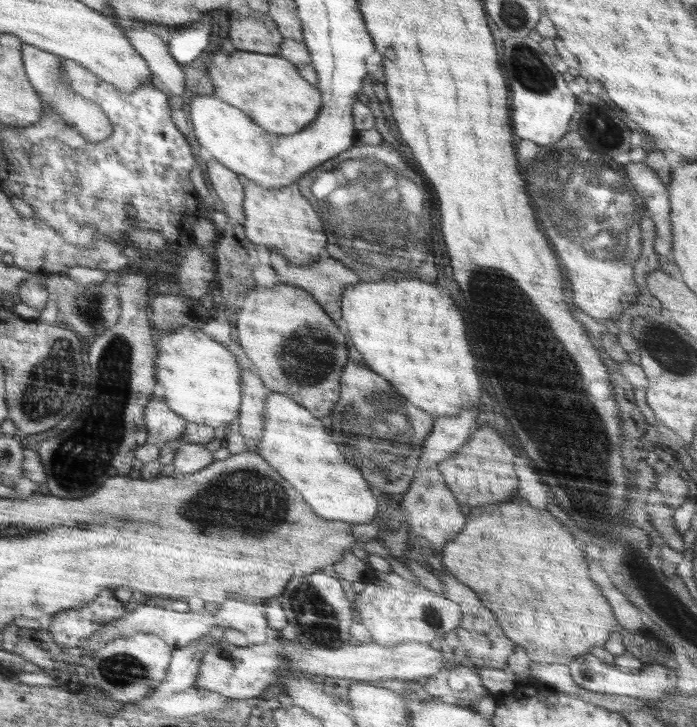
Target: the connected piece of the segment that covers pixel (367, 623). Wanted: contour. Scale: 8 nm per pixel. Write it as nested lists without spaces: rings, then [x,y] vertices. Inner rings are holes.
[[[370,566],[364,572],[363,580],[365,588],[356,595],[352,608],[356,618],[368,630],[372,643],[389,647],[406,642],[441,642],[446,634],[458,629],[462,621],[458,603],[426,589],[422,584],[402,579],[397,573],[376,571]]]

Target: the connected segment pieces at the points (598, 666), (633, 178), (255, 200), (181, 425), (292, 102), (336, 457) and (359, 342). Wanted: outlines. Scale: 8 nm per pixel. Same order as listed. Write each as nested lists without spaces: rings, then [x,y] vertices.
[[[590,653],[582,654],[568,664],[570,674],[574,682],[580,688],[586,688],[590,692],[600,692],[600,694],[622,694],[632,698],[657,700],[673,692],[679,692],[677,688],[677,674],[673,669],[660,665],[657,662],[649,667],[642,667],[638,674],[624,673],[614,667],[614,664],[604,662]]]
[[[630,162],[623,166],[627,180],[634,185],[635,192],[645,204],[644,212],[654,223],[657,233],[653,249],[658,254],[672,257],[672,231],[670,222],[670,205],[668,190],[652,170],[644,162]]]
[[[239,175],[238,180],[245,194],[242,204],[245,218],[243,229],[248,240],[270,251],[278,251],[289,263],[297,265],[309,265],[325,254],[328,239],[322,221],[308,199],[302,196],[297,181],[280,188],[267,189],[244,175]]]
[[[152,398],[145,406],[144,424],[154,440],[174,442],[180,438],[187,422],[166,406],[164,398]]]
[[[251,51],[216,52],[206,62],[206,70],[212,78],[217,98],[239,108],[260,128],[274,134],[295,135],[318,116],[323,105],[316,86],[306,82],[296,65],[280,55]]]
[[[270,394],[265,398],[263,429],[257,444],[257,453],[302,494],[306,505],[309,505],[321,518],[352,524],[366,524],[378,518],[379,499],[373,495],[372,488],[364,480],[362,473],[343,456],[336,441],[332,440],[329,429],[321,419],[312,416],[307,408],[294,402],[286,395]]]
[[[420,278],[376,279],[374,282],[360,281],[347,286],[342,293],[341,326],[351,338],[356,350],[362,354],[370,370],[384,376],[392,386],[398,388],[412,404],[437,417],[454,417],[462,406],[476,406],[480,398],[480,382],[474,372],[474,356],[466,344],[466,326],[460,310],[452,298],[440,294],[434,284]]]

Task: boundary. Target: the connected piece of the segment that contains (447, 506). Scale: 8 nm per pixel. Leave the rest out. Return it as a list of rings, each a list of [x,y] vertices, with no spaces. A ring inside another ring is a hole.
[[[427,466],[424,471],[415,471],[410,488],[406,491],[403,501],[399,504],[407,515],[409,529],[417,536],[429,540],[437,552],[443,549],[444,544],[452,540],[464,528],[464,514],[460,512],[452,492],[446,488],[444,479],[436,466]]]

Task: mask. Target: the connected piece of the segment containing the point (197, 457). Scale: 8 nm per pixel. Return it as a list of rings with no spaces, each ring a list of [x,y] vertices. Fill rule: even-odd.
[[[178,441],[172,464],[179,475],[186,475],[202,470],[214,461],[212,451],[205,445]]]

